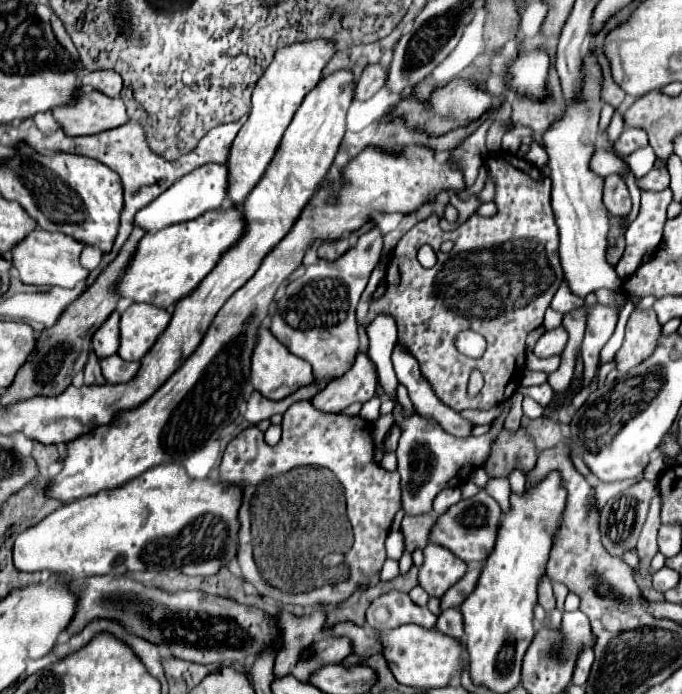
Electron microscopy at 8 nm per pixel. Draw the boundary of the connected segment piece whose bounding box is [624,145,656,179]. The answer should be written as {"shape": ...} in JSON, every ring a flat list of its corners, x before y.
{"shape":[[648,145,648,147,644,147,644,149,636,149,634,153,626,155,626,157,624,157,624,161,630,165,632,173,640,179,640,177,644,177,644,175,654,167,656,155,654,155,652,147]]}

